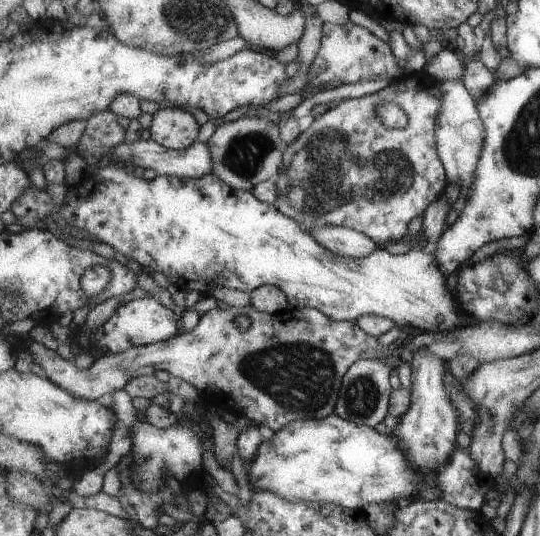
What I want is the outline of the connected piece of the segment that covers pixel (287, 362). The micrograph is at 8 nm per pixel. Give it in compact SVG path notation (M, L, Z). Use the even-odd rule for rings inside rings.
M254 305L230 306L225 310L214 308L206 312L192 330L180 331L173 338L161 342L134 346L117 354L104 354L85 370L78 369L74 360L67 360L57 350L48 349L42 343L33 342L28 350L32 353L34 362L41 365L46 378L80 399L96 402L96 399L106 393L124 390L131 379L153 376L156 371L165 370L170 376L194 384L203 398L217 405L218 411L232 410L238 415L249 417L268 433L275 433L296 420L320 419L333 414L345 373L358 360L382 358L385 362L396 364L396 359L392 358L386 347L378 343L377 337L366 333L356 321L332 321L323 314L320 321L312 321L310 315L298 317L291 311L270 315L268 312L261 312ZM238 315L245 315L250 319L251 325L246 331L234 325L234 319Z

